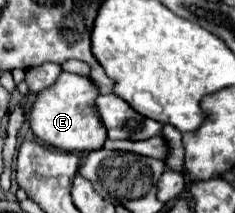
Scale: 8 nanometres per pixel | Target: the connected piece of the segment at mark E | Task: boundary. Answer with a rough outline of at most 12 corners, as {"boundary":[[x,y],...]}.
{"boundary":[[60,73],[26,121],[48,147],[94,151],[106,129],[88,77]]}

